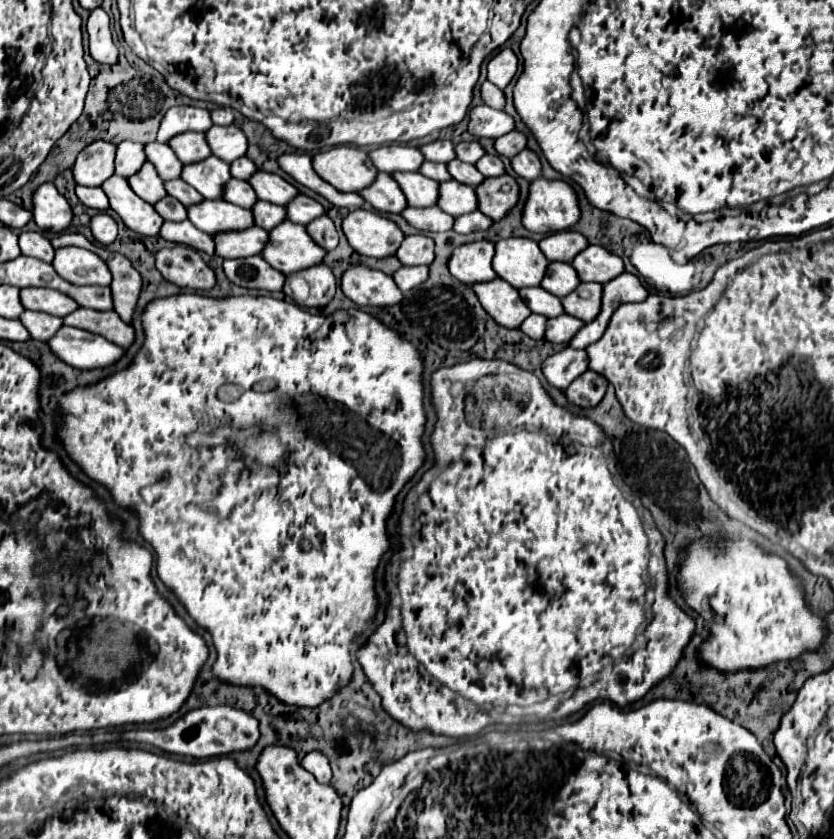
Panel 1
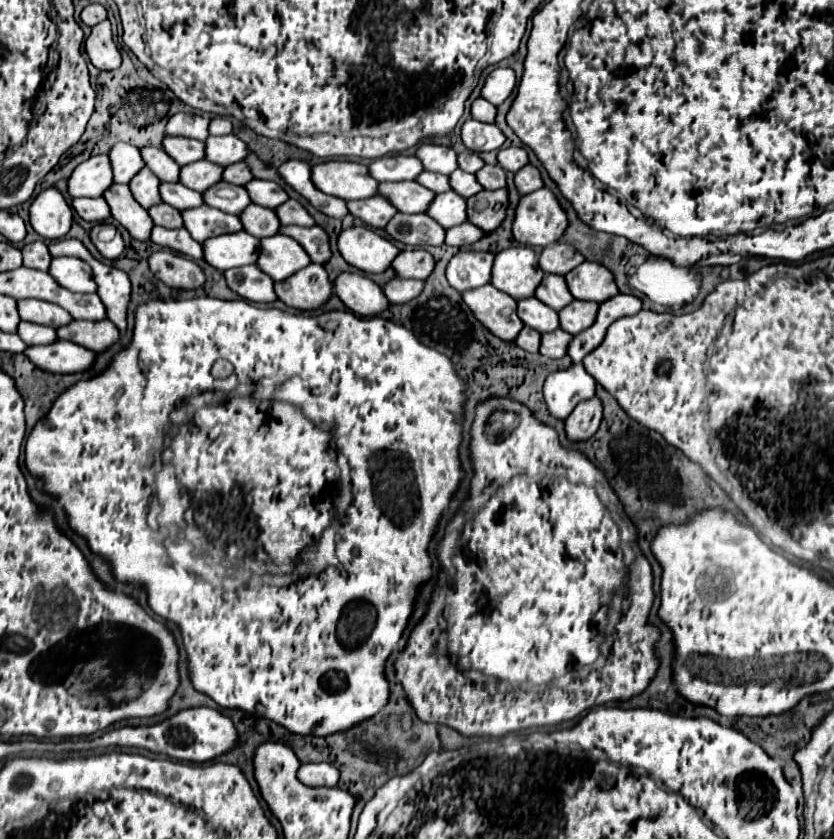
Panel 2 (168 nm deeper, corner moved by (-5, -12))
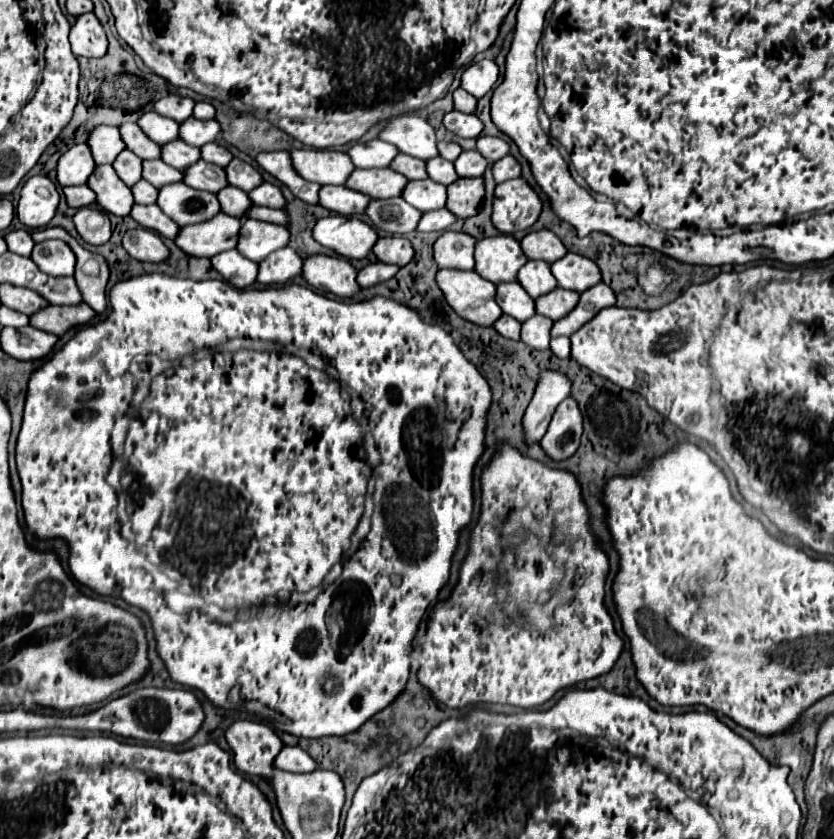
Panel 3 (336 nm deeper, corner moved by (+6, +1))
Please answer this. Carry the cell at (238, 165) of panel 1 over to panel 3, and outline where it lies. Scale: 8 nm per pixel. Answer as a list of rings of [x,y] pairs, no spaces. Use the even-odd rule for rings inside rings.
[[[209,142],[209,144],[203,144],[203,148],[201,148],[201,158],[205,160],[205,162],[211,162],[211,164],[217,164],[217,166],[221,166],[221,168],[225,168],[229,162],[231,162],[231,152],[225,148],[225,146],[221,146],[221,144],[215,144],[215,142]]]

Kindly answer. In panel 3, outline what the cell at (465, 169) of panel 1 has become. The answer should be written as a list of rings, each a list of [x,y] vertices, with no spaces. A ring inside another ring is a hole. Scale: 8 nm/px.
[[[435,156],[433,160],[427,160],[427,174],[431,180],[443,184],[443,186],[449,186],[457,180],[457,172],[455,172],[455,166],[449,162],[449,160],[443,160],[441,156]]]

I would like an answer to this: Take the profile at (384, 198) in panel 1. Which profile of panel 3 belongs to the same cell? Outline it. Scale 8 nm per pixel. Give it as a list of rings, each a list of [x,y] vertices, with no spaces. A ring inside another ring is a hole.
[[[321,186],[321,192],[319,192],[319,204],[323,208],[345,216],[363,214],[369,200],[371,200],[369,196],[361,192],[353,192],[345,186]]]

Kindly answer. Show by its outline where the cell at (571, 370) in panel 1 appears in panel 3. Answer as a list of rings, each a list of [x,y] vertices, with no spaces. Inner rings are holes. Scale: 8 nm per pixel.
[[[541,372],[535,396],[523,416],[523,434],[525,444],[535,444],[547,432],[551,416],[561,400],[569,396],[571,382],[561,372]]]

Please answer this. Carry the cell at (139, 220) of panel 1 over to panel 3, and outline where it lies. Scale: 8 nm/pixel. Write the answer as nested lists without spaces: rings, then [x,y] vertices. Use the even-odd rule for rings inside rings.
[[[111,164],[95,166],[93,174],[87,180],[87,186],[97,194],[97,204],[115,216],[129,216],[133,208],[131,188],[125,188]]]

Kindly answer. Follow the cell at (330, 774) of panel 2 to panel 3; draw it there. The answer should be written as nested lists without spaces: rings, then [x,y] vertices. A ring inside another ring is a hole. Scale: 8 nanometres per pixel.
[[[283,746],[283,750],[273,760],[273,768],[287,772],[313,772],[317,766],[313,758],[299,746]]]

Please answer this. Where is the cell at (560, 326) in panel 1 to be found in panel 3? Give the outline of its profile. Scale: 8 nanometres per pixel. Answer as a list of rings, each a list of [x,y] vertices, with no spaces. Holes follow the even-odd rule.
[[[531,316],[529,320],[523,322],[521,328],[521,342],[529,344],[531,348],[537,350],[547,350],[549,348],[549,330],[553,326],[553,320],[545,318],[545,316]]]

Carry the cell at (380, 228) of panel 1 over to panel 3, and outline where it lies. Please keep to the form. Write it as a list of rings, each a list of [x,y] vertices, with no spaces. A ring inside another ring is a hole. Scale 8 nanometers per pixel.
[[[327,216],[319,218],[313,226],[313,238],[343,258],[365,258],[379,236],[369,224],[357,218]]]

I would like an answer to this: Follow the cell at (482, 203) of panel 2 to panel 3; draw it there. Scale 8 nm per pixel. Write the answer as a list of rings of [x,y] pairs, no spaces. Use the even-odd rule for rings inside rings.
[[[457,178],[447,186],[447,208],[457,218],[469,218],[479,212],[485,196],[483,178]]]

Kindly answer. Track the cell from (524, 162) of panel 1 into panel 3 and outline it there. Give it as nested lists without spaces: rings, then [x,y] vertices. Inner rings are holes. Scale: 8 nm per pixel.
[[[507,154],[505,158],[501,158],[493,164],[493,178],[497,184],[511,180],[511,178],[519,178],[519,176],[521,176],[521,166],[511,154]]]

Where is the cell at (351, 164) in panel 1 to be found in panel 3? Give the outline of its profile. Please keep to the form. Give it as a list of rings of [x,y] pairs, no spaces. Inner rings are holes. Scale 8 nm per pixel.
[[[299,148],[291,150],[291,164],[301,178],[317,184],[345,184],[349,174],[355,170],[353,162],[345,152],[337,150],[315,150]]]

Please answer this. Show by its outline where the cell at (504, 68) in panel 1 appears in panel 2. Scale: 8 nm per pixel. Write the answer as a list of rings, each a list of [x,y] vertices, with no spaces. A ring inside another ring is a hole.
[[[498,67],[488,75],[482,87],[482,95],[494,105],[502,105],[512,95],[514,87],[516,87],[516,73],[510,67],[506,69]]]

